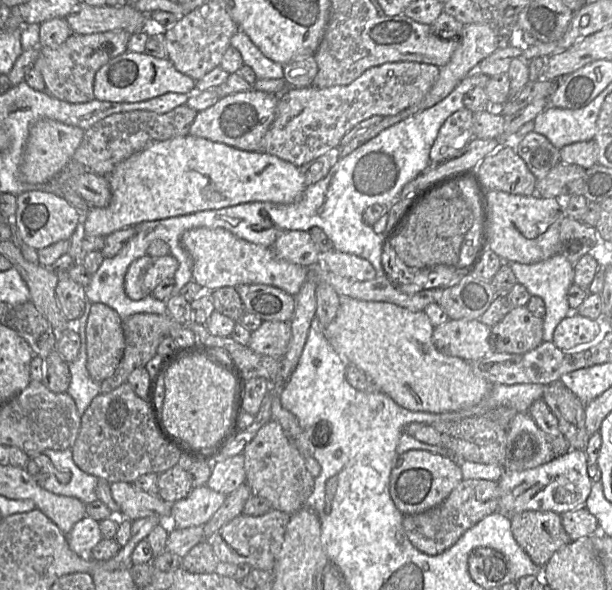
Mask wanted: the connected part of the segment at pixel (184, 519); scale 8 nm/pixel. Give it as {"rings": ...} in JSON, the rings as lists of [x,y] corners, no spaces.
{"rings":[[[207,485],[192,488],[185,498],[171,504],[169,526],[173,528],[203,526],[219,509],[226,496]]]}

